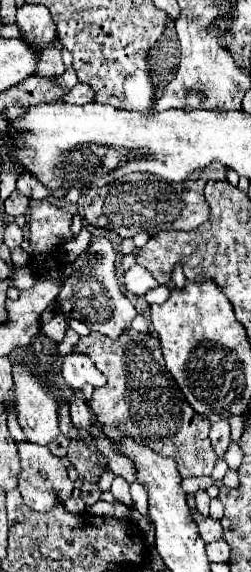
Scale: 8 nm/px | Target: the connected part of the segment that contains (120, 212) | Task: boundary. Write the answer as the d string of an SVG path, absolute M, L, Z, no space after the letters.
M213 163L207 169L193 171L183 183L171 183L147 173L125 175L115 183L109 183L101 189L89 189L85 193L83 219L95 227L113 229L119 237L135 237L137 233L155 235L169 229L191 231L199 227L209 215L209 207L203 195L205 183L211 181L209 175L227 175L227 171L223 171L223 165Z

